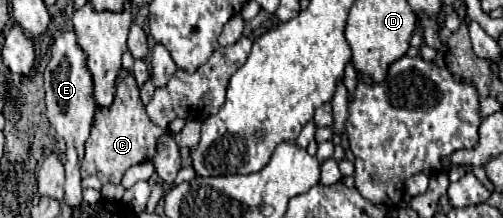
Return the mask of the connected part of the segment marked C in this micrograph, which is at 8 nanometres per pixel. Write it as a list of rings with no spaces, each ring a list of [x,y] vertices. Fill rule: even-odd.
[[[122,68],[118,78],[116,78],[114,102],[108,108],[98,106],[94,112],[94,124],[92,124],[90,138],[86,140],[86,156],[84,156],[82,168],[80,168],[82,178],[96,174],[104,182],[118,184],[130,166],[140,164],[148,158],[154,160],[156,144],[158,144],[158,138],[162,138],[162,136],[174,138],[174,142],[178,144],[178,150],[180,150],[180,166],[188,168],[190,166],[190,148],[194,148],[198,144],[198,138],[200,138],[200,122],[190,118],[180,132],[172,132],[170,128],[156,126],[146,114],[146,108],[140,100],[138,84],[136,84],[134,76]]]

